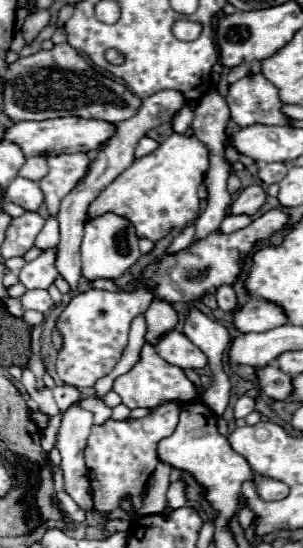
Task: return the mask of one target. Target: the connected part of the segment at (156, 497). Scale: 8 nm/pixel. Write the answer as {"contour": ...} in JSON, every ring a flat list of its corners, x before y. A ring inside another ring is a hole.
{"contour":[[167,463,157,465,155,473,151,475,151,479,145,487,139,515,153,515,153,513,161,513,165,509,167,489,169,489,169,473,171,473,171,467]]}

